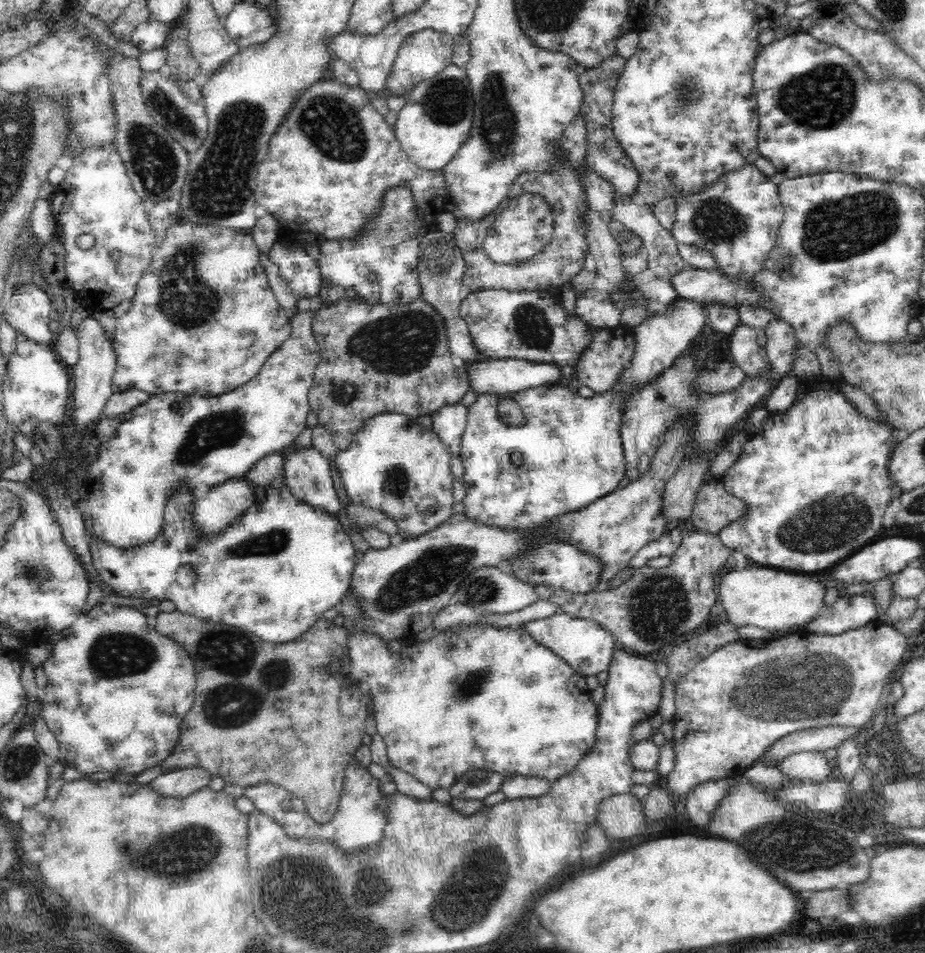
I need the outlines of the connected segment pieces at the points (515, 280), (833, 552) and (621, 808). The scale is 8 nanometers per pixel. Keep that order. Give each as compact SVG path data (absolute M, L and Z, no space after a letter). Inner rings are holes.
M578 112L574 120L568 124L560 141L561 156L564 163L558 164L558 172L525 172L518 176L510 187L507 200L502 202L497 209L484 219L458 219L455 227L455 242L462 251L466 261L466 273L462 285L469 292L478 292L486 289L503 291L544 290L551 286L570 283L570 280L584 269L584 259L589 253L588 240L585 240L585 228L588 220L585 214L590 210L587 202L584 174L590 168L586 165L586 125L585 120ZM524 193L537 193L546 198L553 210L555 230L553 238L548 246L544 247L537 255L521 263L496 263L486 256L482 248L486 238L487 228L495 221L495 218L506 208L506 203Z
M825 380L808 384L801 388L797 399L784 411L773 412L763 424L760 432L750 435L750 439L743 445L742 454L738 460L724 472L720 480L724 483L726 492L739 498L746 505L746 512L734 522L724 526L719 532L719 539L732 550L740 550L749 562L768 568L782 568L782 570L794 570L794 572L826 572L832 564L840 564L860 548L864 548L868 542L872 542L880 530L882 530L882 518L892 495L892 484L888 479L888 465L896 445L893 438L894 430L884 421L876 421L876 418L863 416L861 410L850 402L837 387L836 381Z
M631 792L609 796L601 802L595 824L614 840L624 840L642 830L649 830L643 814L643 804Z

